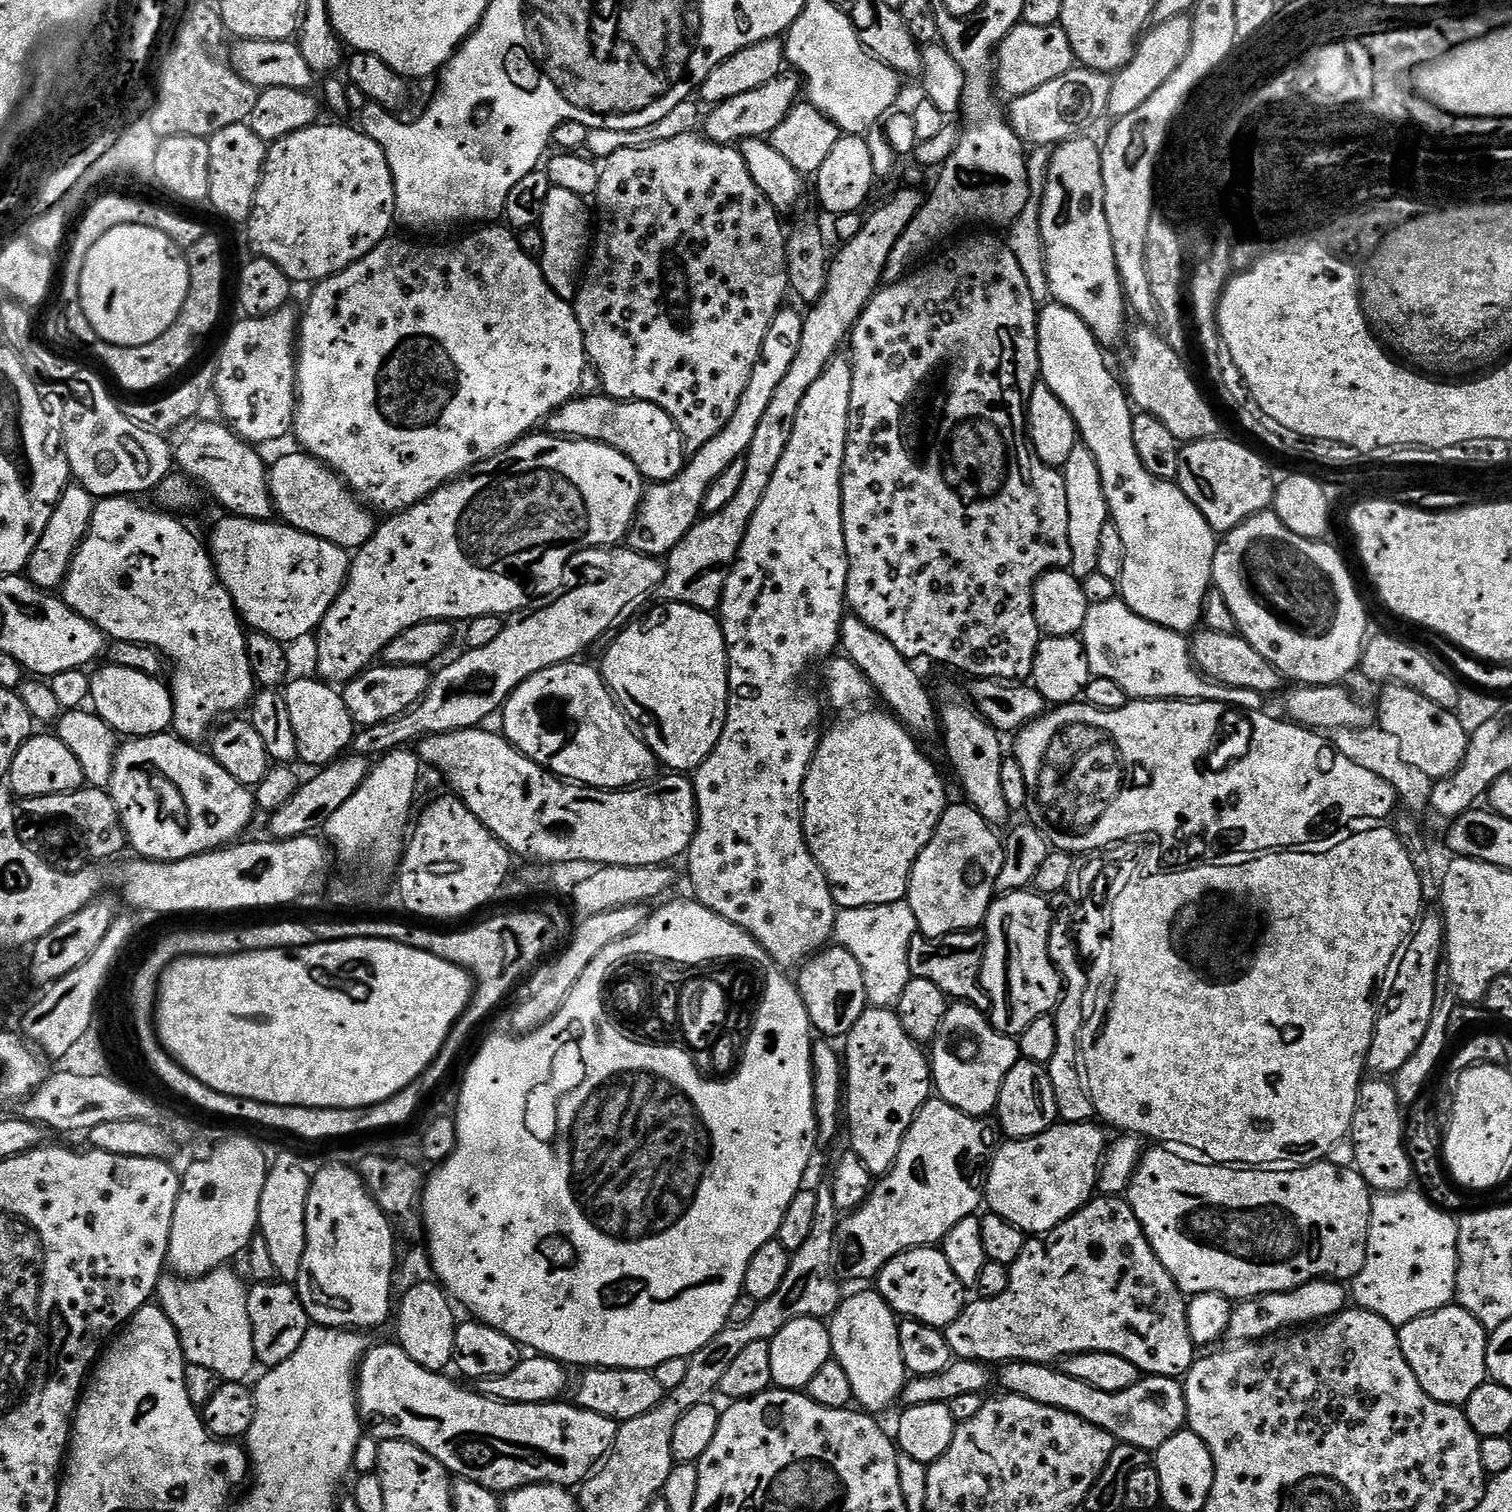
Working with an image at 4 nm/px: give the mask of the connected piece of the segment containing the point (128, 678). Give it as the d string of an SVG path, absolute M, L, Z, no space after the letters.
M113 663L107 667L98 669L96 673L93 671L90 676L90 704L96 715L104 719L113 732L124 738L167 733L172 727L172 694L169 685L155 676L138 674L138 670Z

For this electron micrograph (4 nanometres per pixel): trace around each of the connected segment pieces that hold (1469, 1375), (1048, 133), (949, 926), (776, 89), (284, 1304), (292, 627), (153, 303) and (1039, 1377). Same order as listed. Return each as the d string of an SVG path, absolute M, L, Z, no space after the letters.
M1459 1306L1439 1308L1422 1314L1410 1322L1399 1325L1400 1345L1418 1386L1426 1390L1430 1398L1443 1404L1463 1406L1488 1380L1486 1370L1486 1346L1489 1333L1474 1314Z
M1074 66L1062 78L1030 90L1007 105L1008 125L1028 146L1055 146L1071 140L1085 131L1087 124L1092 124L1100 115L1108 111L1113 77L1107 72L1095 72L1083 66Z
M967 802L949 803L944 809L938 826L932 831L930 842L914 862L912 877L908 883L906 902L914 910L916 927L921 936L945 936L951 932L967 932L983 925L988 908L997 895L998 874L1004 865L1004 845L996 837L997 829L984 821L982 814L972 809Z
M781 74L774 78L774 82L766 82L758 90L749 90L746 94L738 94L738 98L730 98L726 102L715 105L712 112L703 117L702 132L708 139L726 144L735 145L737 142L745 140L755 140L757 138L771 137L772 131L790 114L790 110L801 99L802 81L799 75Z
M256 1282L248 1288L246 1310L250 1314L250 1330L254 1342L255 1363L264 1364L265 1369L276 1368L298 1346L302 1346L302 1338L306 1338L310 1321L306 1314L306 1306L302 1306L302 1298L295 1287L288 1282Z
M231 514L223 518L225 520L218 521L212 532L210 555L216 566L216 575L235 602L241 621L251 631L261 632L281 642L300 640L308 635L311 637L319 629L348 580L349 549L339 548L334 542L326 542L283 522L243 520Z
M127 224L104 232L94 242L90 254L86 254L86 266L82 266L80 275L80 305L90 326L107 344L116 344L119 348L146 346L166 334L180 317L189 290L190 270L185 253L162 230L150 230L150 226Z
M1010 1360L999 1365L998 1384L999 1380L1005 1393L1030 1398L1030 1402L1038 1402L1042 1406L1066 1410L1106 1430L1117 1442L1145 1450L1160 1448L1162 1442L1166 1442L1175 1432L1185 1427L1188 1418L1183 1383L1171 1376L1145 1375L1126 1390L1107 1392L1086 1382L1078 1382L1078 1378L1070 1378L1070 1374L1061 1372L1059 1367L1051 1363L1035 1364L1025 1360Z

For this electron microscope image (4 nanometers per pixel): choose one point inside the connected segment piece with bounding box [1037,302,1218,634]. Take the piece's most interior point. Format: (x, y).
(1170, 547)

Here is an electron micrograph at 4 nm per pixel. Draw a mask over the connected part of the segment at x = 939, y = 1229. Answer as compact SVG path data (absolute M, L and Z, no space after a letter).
M929 1098L920 1107L910 1130L906 1130L902 1138L896 1165L873 1183L872 1192L863 1206L847 1213L837 1223L834 1268L841 1277L849 1276L852 1280L879 1277L886 1262L899 1252L939 1245L962 1218L975 1216L981 1211L980 1204L982 1208L986 1200L990 1157L998 1147L997 1129L992 1129L988 1123L987 1119L962 1114L962 1110L939 1098Z

